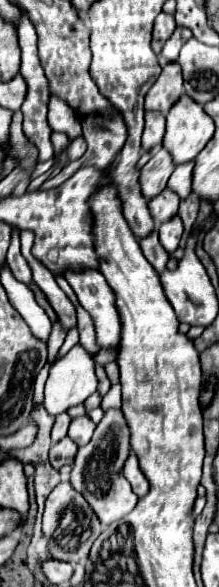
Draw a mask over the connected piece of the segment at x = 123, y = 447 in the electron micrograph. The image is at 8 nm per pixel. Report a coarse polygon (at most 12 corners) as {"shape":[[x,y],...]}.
{"shape":[[121,409],[79,447],[71,485],[103,525],[137,495],[121,473],[131,453]]}

